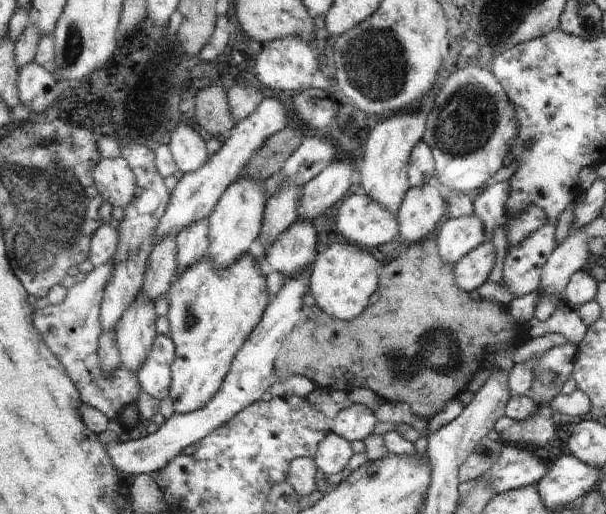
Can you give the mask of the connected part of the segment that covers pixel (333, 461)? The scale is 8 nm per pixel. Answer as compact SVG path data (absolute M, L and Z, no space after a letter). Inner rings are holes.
M332 431L320 442L319 450L313 460L327 477L332 473L343 473L352 457L354 451L350 447L350 442Z

